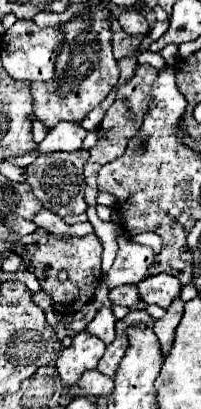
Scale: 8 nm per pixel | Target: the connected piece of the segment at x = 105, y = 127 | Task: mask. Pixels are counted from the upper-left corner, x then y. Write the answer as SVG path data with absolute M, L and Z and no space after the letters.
M140 64L134 72L134 76L122 86L118 88L116 92L116 100L114 104L108 108L102 124L100 124L100 138L96 142L96 146L90 150L90 158L88 162L84 164L84 178L86 178L86 188L84 188L84 200L88 206L96 206L96 196L98 196L98 186L96 186L96 176L98 176L98 170L116 160L118 156L122 156L126 152L126 146L130 142L130 138L134 138L142 126L142 118L146 114L146 108L150 104L150 88L152 88L152 82L154 82L154 76L158 76L158 70L150 64Z

